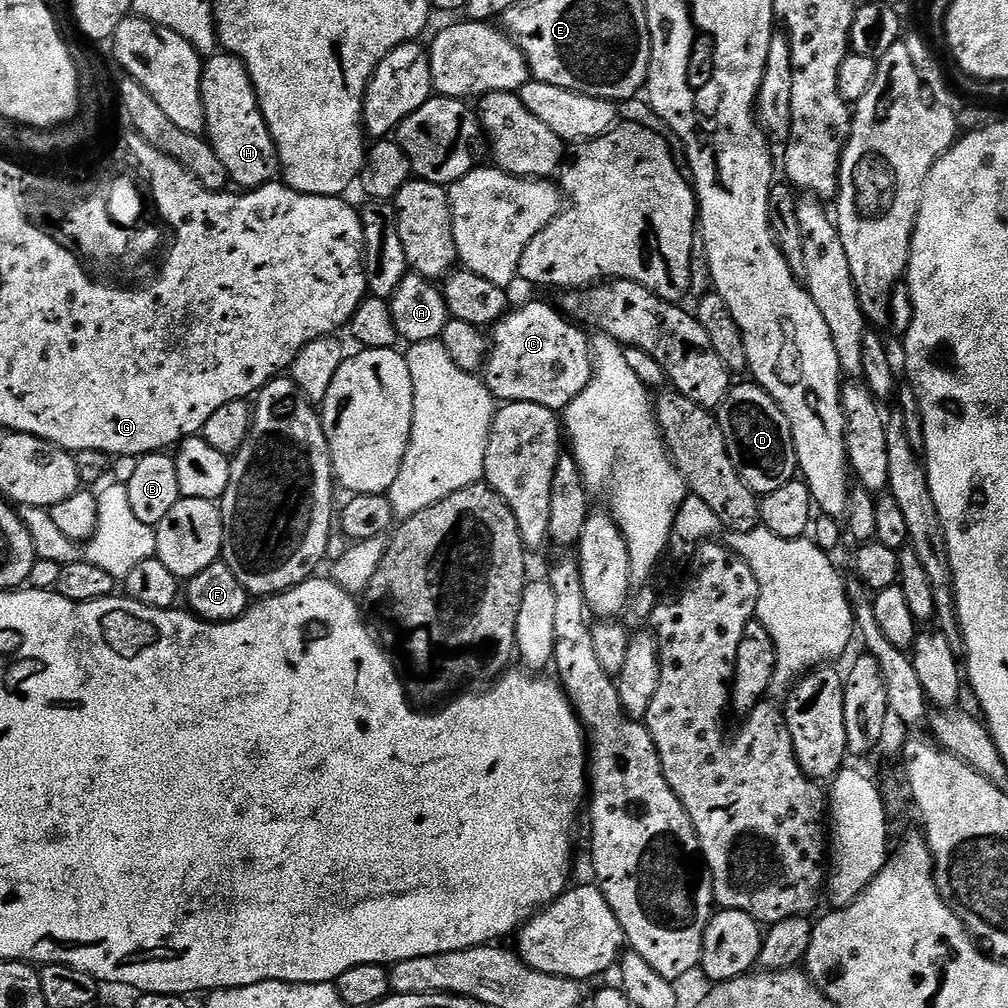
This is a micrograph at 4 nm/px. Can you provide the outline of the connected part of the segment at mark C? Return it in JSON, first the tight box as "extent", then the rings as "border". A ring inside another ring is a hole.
{"extent":[482,304,591,413],"border":[[[548,304],[515,308],[491,325],[482,379],[497,401],[534,402],[559,413],[578,398],[591,380],[589,333]]]}

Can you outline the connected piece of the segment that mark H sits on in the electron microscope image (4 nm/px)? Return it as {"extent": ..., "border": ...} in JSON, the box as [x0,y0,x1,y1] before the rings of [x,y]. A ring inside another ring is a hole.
{"extent":[202,50,280,190],"border":[[[223,50],[215,56],[209,56],[202,64],[202,106],[206,110],[206,139],[212,145],[214,154],[218,154],[218,162],[226,166],[228,179],[233,185],[244,190],[260,188],[263,184],[271,184],[277,179],[280,158],[276,154],[276,143],[266,126],[266,118],[260,109],[260,100],[248,76],[246,66],[237,56]]]}

